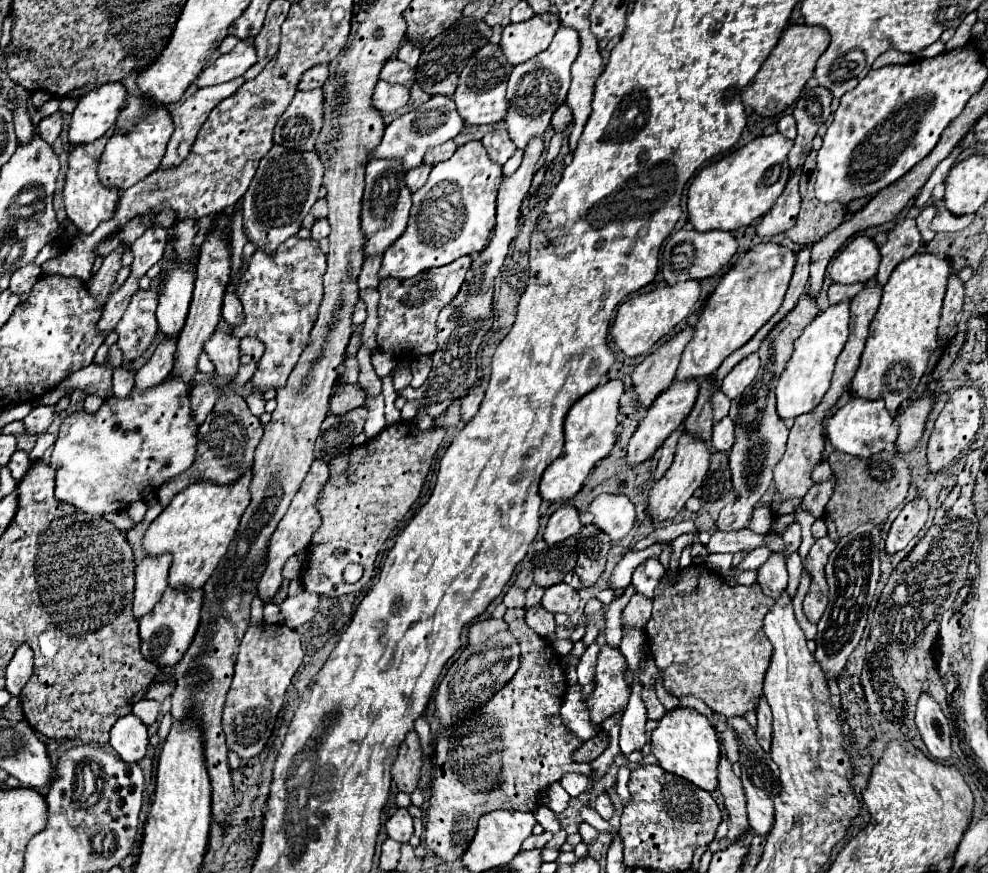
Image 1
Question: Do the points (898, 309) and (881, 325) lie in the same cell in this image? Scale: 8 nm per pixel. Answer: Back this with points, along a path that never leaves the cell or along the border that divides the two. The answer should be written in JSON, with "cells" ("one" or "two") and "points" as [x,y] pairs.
{"cells":"one","points":[[890,320]]}

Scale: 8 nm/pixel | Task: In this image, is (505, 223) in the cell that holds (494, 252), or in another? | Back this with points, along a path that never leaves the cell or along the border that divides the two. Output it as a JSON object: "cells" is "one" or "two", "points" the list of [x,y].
{"cells":"one","points":[[501,238]]}

